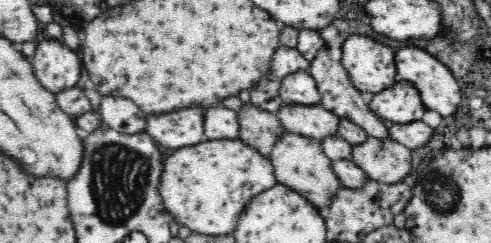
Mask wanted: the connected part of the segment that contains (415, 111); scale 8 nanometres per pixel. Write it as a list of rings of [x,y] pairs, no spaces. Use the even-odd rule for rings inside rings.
[[[399,81],[393,86],[366,95],[366,104],[385,122],[402,125],[421,120],[425,114],[419,91],[409,81]]]

